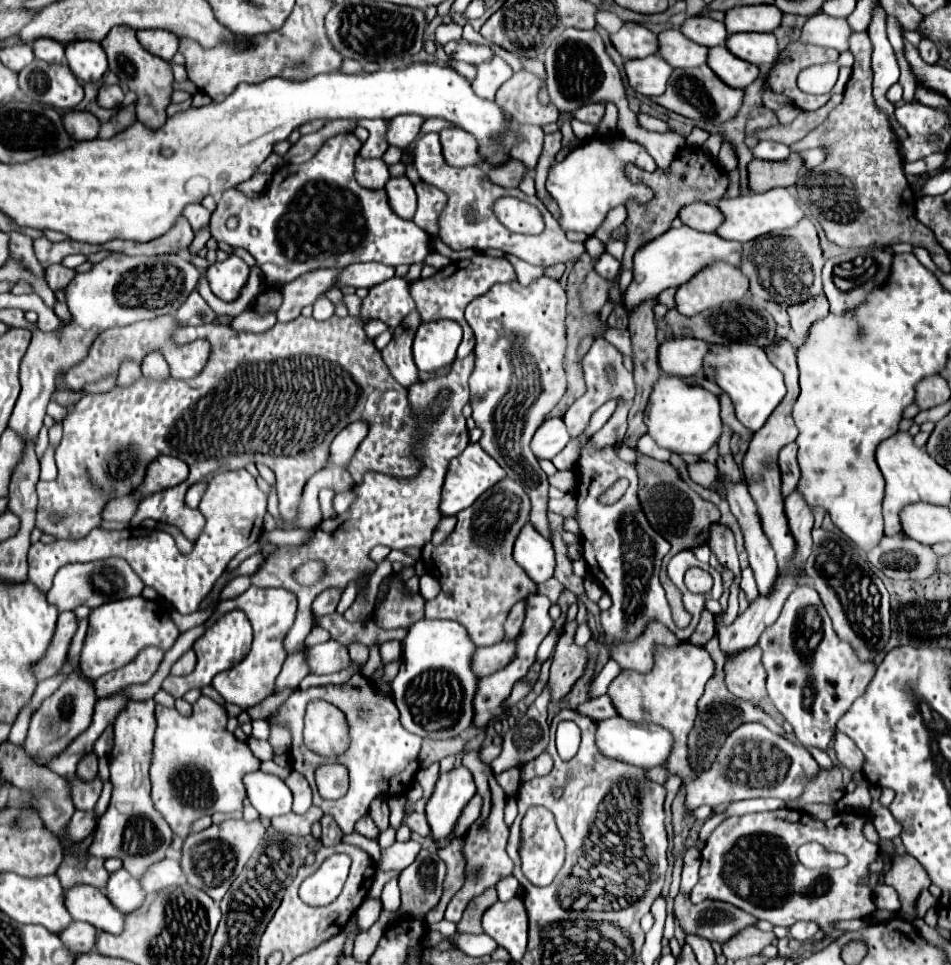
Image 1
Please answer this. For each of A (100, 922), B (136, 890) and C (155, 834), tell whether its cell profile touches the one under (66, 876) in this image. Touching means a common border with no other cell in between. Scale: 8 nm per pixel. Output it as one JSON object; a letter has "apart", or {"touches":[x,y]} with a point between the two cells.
{"A":{"touches":[86,884]},"B":{"touches":[107,882]},"C":{"touches":[94,857]}}

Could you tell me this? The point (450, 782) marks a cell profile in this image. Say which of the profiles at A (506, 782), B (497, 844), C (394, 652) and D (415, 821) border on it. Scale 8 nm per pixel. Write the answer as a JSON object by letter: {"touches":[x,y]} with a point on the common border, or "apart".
{"A":"apart","B":{"touches":[472,776]},"C":"apart","D":{"touches":[427,823]}}

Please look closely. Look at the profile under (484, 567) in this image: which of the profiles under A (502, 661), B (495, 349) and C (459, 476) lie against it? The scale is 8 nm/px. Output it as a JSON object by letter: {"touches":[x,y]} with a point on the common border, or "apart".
{"A":{"touches":[491,644]},"B":{"touches":[524,492]},"C":{"touches":[480,496]}}

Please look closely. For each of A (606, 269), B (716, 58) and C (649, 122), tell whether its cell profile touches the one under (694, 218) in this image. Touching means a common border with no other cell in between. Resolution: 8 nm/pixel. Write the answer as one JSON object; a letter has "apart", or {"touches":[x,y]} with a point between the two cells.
{"A":"apart","B":"apart","C":"apart"}

